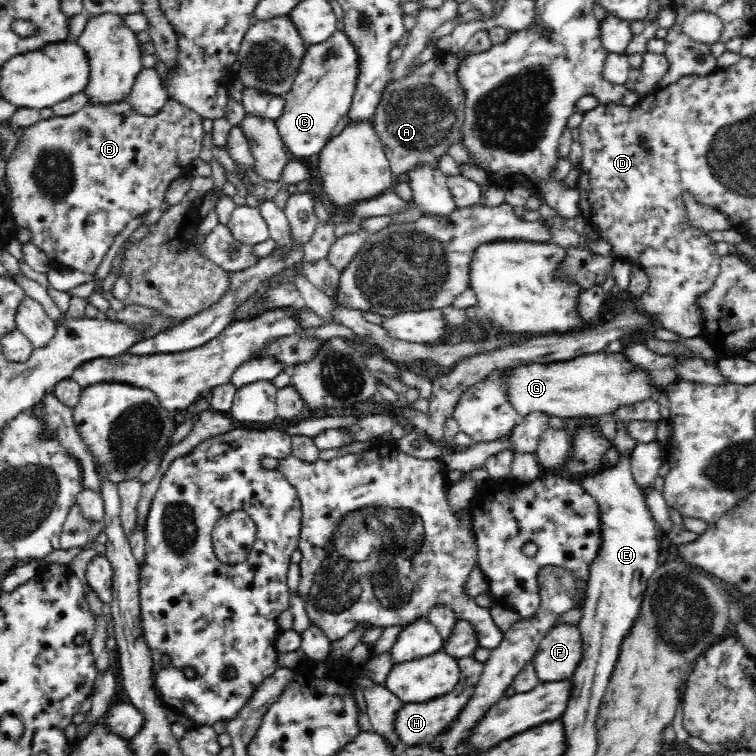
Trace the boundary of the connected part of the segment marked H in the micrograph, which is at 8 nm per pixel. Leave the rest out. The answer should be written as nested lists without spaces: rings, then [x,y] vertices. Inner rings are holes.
[[[473,656],[460,658],[457,661],[461,668],[461,678],[452,692],[423,703],[403,703],[400,710],[396,712],[394,732],[398,735],[402,747],[426,746],[432,743],[432,740],[444,728],[448,728],[448,722],[454,720],[460,714],[460,708],[468,702],[468,698],[470,698],[480,680],[484,663],[476,660]]]

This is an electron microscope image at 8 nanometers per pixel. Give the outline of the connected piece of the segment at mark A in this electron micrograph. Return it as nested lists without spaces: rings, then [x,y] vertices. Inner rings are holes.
[[[478,30],[458,53],[437,54],[425,64],[412,70],[412,74],[391,79],[386,84],[380,104],[377,106],[372,127],[388,157],[393,176],[412,171],[414,167],[438,168],[440,156],[448,152],[450,146],[464,139],[465,85],[461,84],[458,72],[462,62],[470,55],[489,51],[492,42],[488,30]]]

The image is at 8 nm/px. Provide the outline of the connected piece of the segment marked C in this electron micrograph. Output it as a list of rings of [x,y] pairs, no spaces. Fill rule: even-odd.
[[[344,30],[334,31],[334,34],[324,42],[309,45],[300,63],[298,74],[293,80],[292,90],[282,96],[285,110],[276,121],[281,139],[285,141],[286,148],[294,158],[305,159],[321,152],[336,124],[342,120],[342,116],[348,112],[353,102],[358,75],[360,75],[360,49]]]

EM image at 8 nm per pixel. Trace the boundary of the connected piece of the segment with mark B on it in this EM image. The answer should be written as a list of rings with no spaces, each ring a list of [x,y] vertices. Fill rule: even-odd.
[[[168,99],[161,111],[162,118],[140,118],[140,114],[136,113],[127,101],[113,104],[113,106],[91,106],[90,103],[86,103],[86,106],[74,114],[68,116],[54,115],[49,119],[40,119],[36,124],[24,128],[22,134],[18,136],[14,150],[7,157],[4,178],[10,212],[14,217],[14,224],[30,230],[34,246],[46,253],[49,265],[69,267],[88,274],[95,274],[100,262],[112,246],[114,237],[124,230],[130,220],[134,220],[146,212],[160,211],[163,208],[166,190],[168,190],[171,182],[174,182],[182,174],[185,175],[190,170],[192,160],[198,158],[205,131],[202,129],[204,117],[183,104]]]

